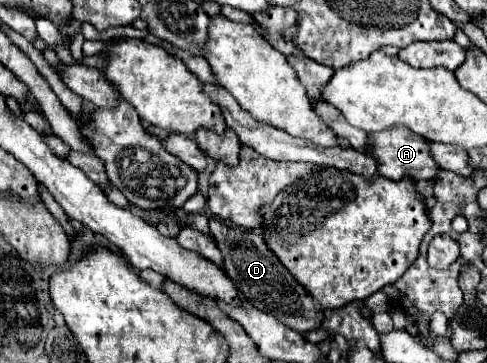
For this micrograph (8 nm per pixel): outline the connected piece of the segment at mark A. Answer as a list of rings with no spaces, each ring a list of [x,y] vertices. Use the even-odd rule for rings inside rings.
[[[394,128],[394,132],[382,132],[382,136],[370,136],[374,150],[370,156],[378,156],[382,160],[382,176],[390,180],[402,180],[404,176],[410,176],[414,182],[426,180],[426,182],[436,182],[436,176],[440,172],[440,166],[436,164],[430,144],[426,138],[406,130],[406,128]]]

